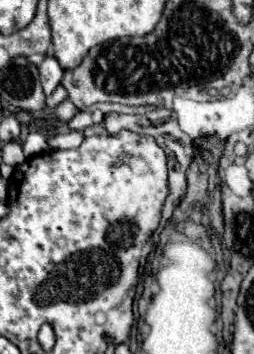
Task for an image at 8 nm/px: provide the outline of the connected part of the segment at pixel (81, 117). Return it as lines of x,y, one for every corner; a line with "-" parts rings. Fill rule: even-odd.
79,111
69,122
68,127
71,130
84,130
85,128
92,126
93,121
90,114

